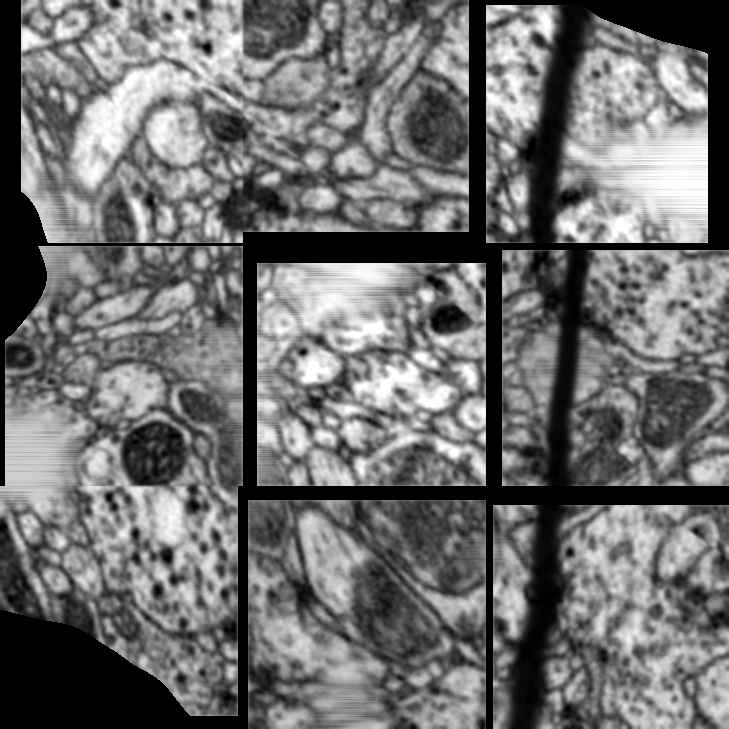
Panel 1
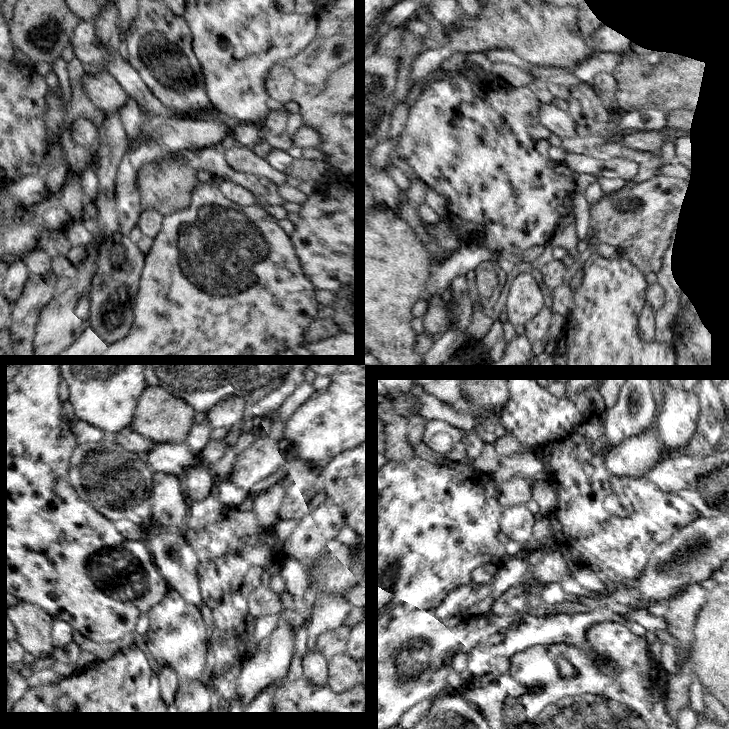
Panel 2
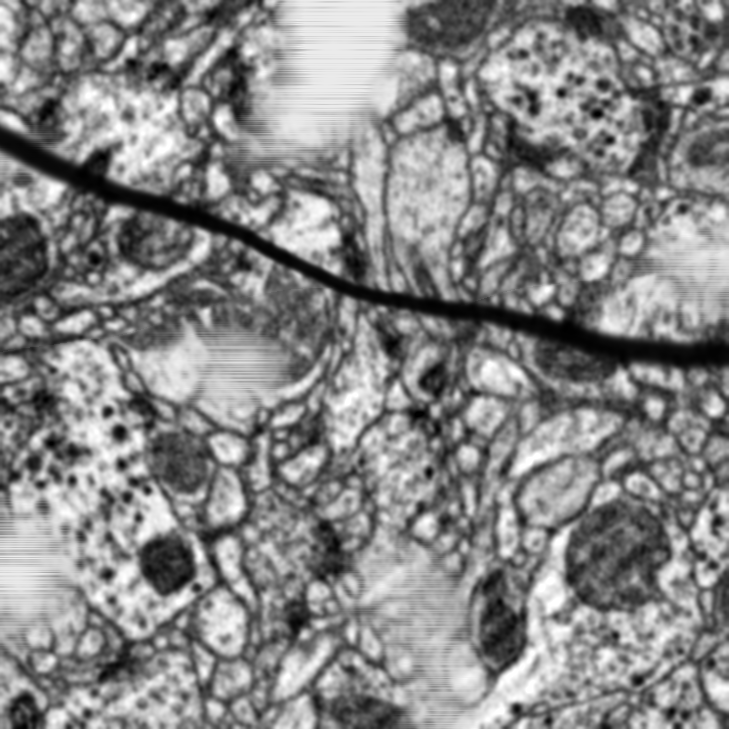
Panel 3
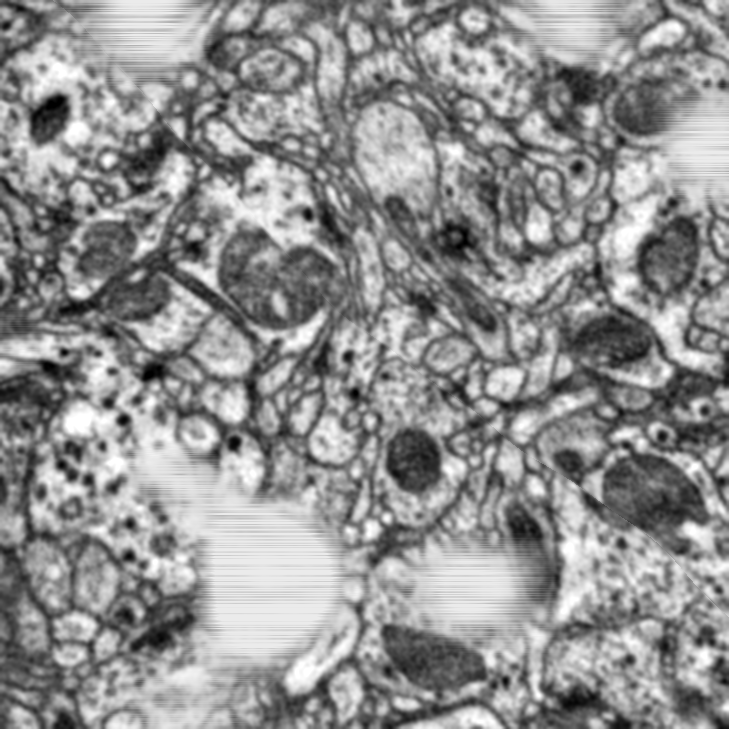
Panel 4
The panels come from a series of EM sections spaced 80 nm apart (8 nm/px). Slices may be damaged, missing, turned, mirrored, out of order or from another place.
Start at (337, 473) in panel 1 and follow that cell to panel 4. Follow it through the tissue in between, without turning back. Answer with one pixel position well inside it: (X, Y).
(219, 347)

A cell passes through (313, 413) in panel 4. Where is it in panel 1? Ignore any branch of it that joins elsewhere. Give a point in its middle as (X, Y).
(314, 363)

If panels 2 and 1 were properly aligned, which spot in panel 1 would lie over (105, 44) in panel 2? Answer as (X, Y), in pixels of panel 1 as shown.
(409, 189)

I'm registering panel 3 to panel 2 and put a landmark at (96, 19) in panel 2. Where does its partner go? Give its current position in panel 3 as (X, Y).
(482, 344)

